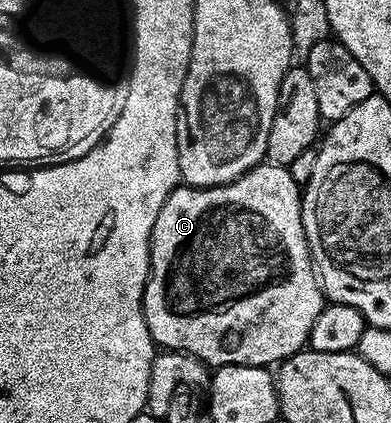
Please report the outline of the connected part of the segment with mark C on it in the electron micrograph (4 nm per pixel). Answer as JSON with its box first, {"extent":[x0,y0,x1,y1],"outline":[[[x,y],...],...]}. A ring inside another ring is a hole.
{"extent":[141,161,327,369],"outline":[[[268,161],[243,172],[239,178],[226,183],[224,187],[179,185],[169,194],[167,201],[163,201],[163,209],[159,209],[159,217],[155,217],[155,229],[151,229],[149,280],[145,283],[145,292],[141,302],[147,329],[158,348],[193,355],[210,368],[216,369],[227,365],[269,367],[291,357],[308,344],[311,325],[315,325],[315,317],[319,317],[321,308],[326,306],[327,300],[321,290],[321,280],[317,274],[317,268],[313,266],[313,258],[303,229],[302,194],[302,188],[295,181],[295,177],[291,177],[288,167],[280,167]]]}

